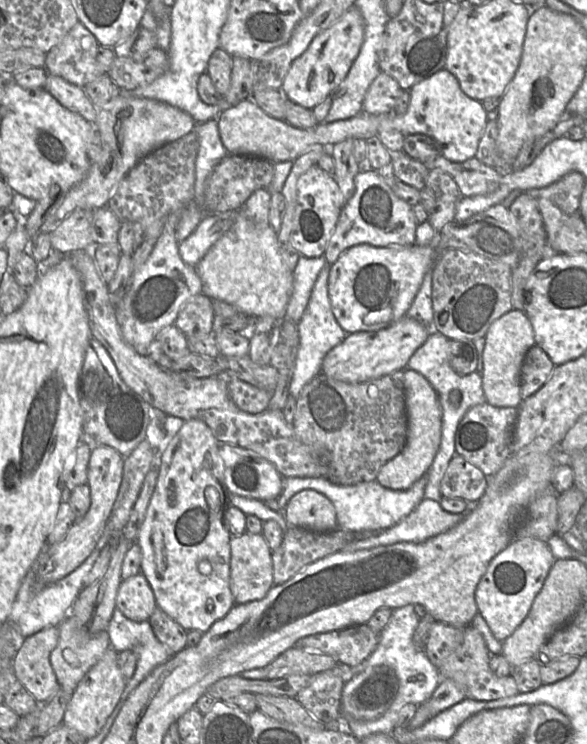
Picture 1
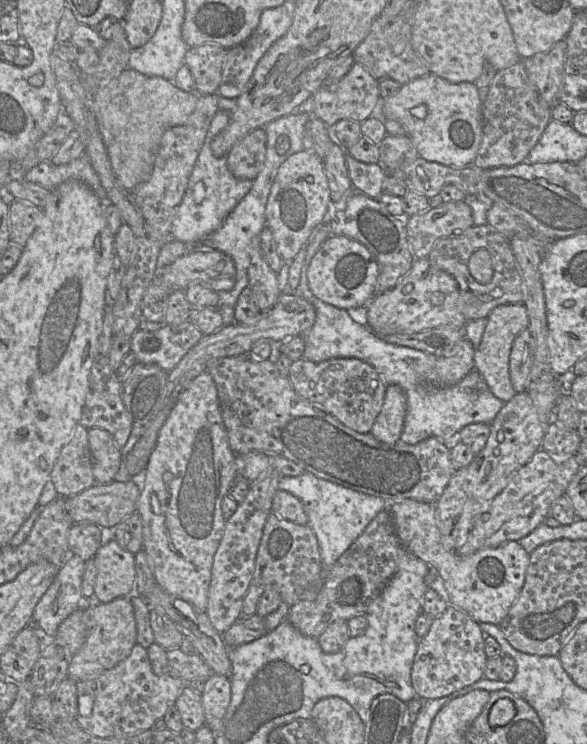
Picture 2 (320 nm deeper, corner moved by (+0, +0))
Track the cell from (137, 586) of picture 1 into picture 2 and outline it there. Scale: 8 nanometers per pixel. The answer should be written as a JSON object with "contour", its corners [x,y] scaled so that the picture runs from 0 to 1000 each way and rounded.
{"contour":[[[182,723],[160,746],[165,765],[160,805],[184,810],[232,797],[230,746],[210,738],[194,723]]]}

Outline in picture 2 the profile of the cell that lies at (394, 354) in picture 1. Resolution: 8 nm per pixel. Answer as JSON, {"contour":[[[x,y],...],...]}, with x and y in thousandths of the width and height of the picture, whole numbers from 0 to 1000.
{"contour":[[[709,347],[698,364],[668,388],[637,397],[624,413],[625,440],[642,449],[712,448],[738,441],[790,442],[797,433],[787,421],[787,401],[777,376],[744,360],[729,347]]]}

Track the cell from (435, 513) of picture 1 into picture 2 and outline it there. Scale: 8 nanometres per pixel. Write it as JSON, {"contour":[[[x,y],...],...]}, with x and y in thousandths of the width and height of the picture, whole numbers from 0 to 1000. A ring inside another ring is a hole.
{"contour":[[[690,737],[680,738],[676,750],[676,767],[654,789],[647,800],[635,808],[625,821],[627,840],[622,849],[608,856],[596,856],[589,863],[589,868],[596,868],[589,879],[600,879],[598,888],[589,888],[589,897],[571,897],[566,890],[559,891],[564,898],[540,901],[540,910],[545,913],[538,918],[545,922],[538,925],[537,931],[525,935],[540,935],[540,940],[550,940],[564,935],[574,935],[589,941],[610,958],[618,972],[625,972],[630,962],[630,950],[637,938],[651,933],[668,933],[690,944],[692,946],[710,937],[707,926],[700,915],[700,903],[712,874],[714,858],[707,848],[710,831],[719,824],[719,813],[726,794],[726,774],[734,762],[717,751],[710,750],[704,743]],[[574,906],[603,906],[606,907],[606,919],[574,921],[564,915]]]}

